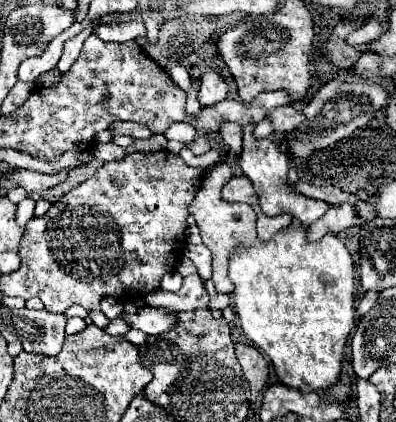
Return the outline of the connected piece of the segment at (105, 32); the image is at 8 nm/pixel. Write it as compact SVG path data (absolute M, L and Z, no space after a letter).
M136 21L119 24L110 23L110 25L96 25L94 33L96 33L102 41L124 43L145 36L146 27L144 23L136 23Z

